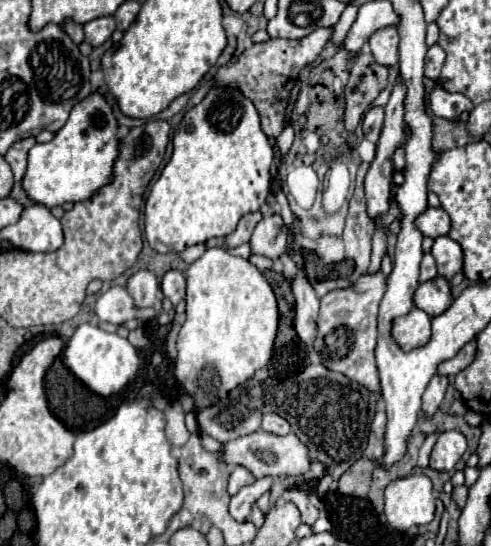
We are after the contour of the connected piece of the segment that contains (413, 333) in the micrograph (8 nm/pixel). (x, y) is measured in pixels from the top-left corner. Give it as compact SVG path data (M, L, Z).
M412 308L392 322L392 338L404 352L424 346L430 340L430 316L420 308Z

